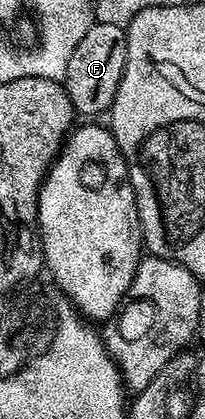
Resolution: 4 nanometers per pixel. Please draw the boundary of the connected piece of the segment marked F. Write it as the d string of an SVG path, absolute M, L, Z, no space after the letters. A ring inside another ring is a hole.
M95 21L89 31L85 31L81 43L77 43L73 56L69 58L69 67L62 79L76 114L83 116L84 113L87 116L84 118L95 119L98 113L106 114L110 110L125 71L126 50L127 31L124 26Z

